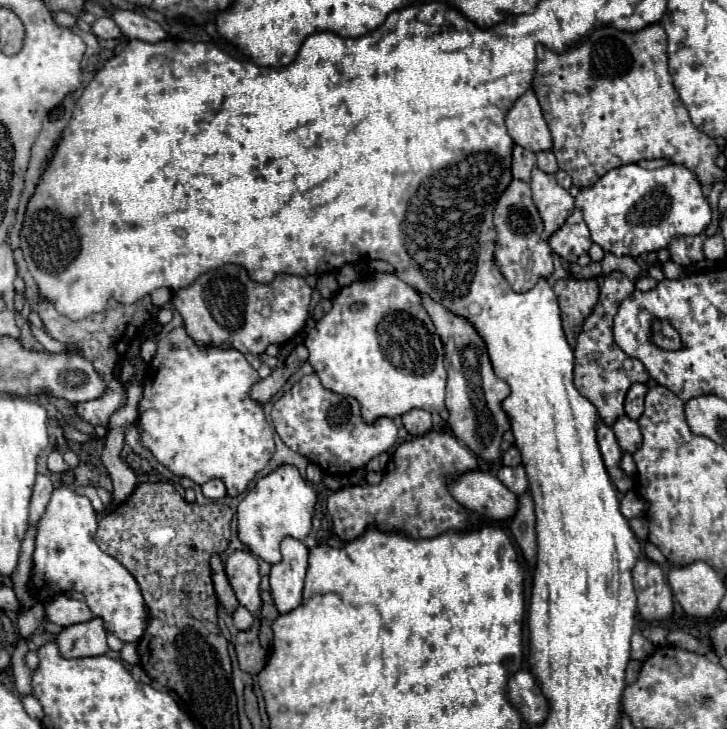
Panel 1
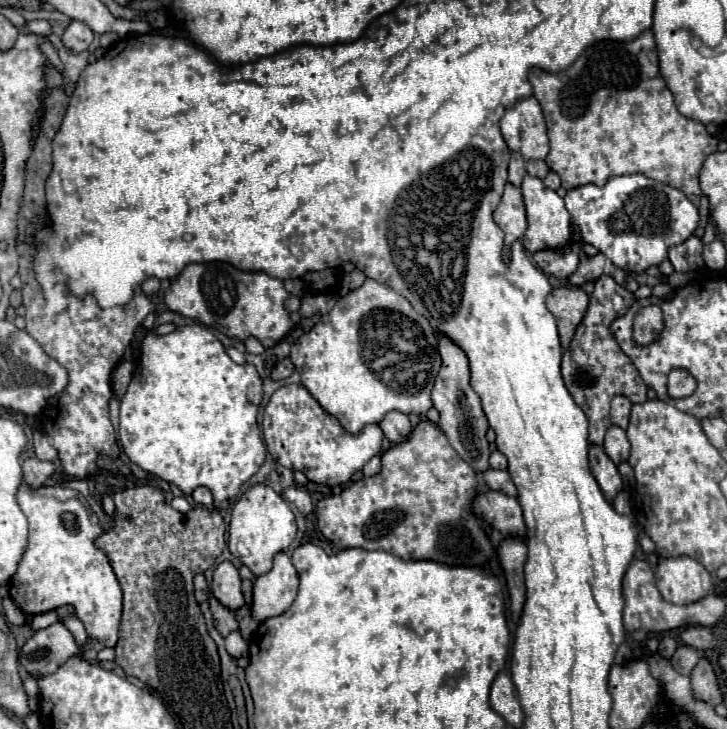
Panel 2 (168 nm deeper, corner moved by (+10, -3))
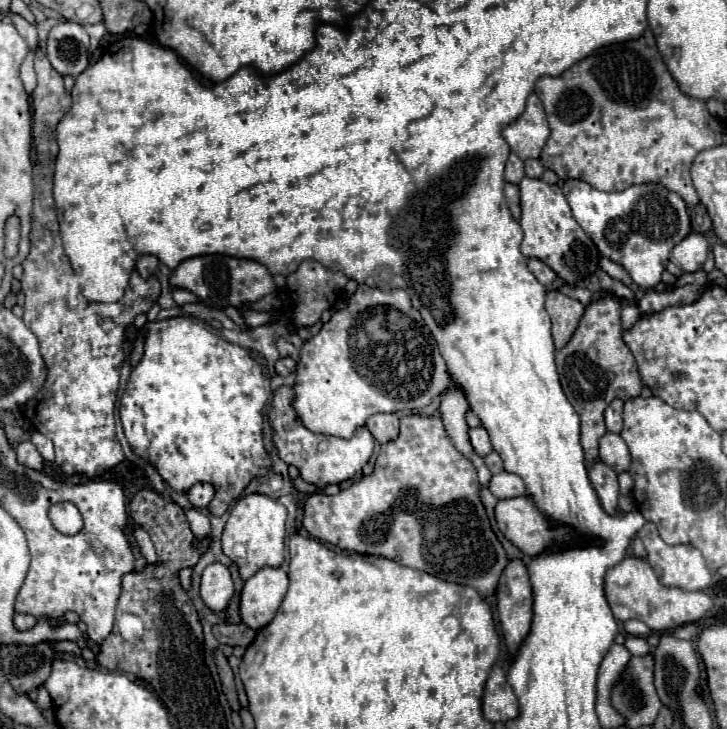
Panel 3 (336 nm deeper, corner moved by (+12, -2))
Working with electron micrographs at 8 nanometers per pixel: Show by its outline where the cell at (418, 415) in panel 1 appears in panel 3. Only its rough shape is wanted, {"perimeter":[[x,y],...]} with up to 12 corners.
{"perimeter":[[378,413],[366,427],[378,443],[398,437],[400,421],[394,413]]}

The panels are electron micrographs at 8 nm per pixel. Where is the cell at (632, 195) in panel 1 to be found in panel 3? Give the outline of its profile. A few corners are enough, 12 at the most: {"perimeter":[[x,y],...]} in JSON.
{"perimeter":[[656,185],[562,187],[600,253],[652,289],[690,233]]}

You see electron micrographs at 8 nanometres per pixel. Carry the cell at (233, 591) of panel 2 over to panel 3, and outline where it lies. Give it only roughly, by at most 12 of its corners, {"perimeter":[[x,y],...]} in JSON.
{"perimeter":[[226,565],[202,573],[200,597],[210,611],[224,611],[234,595]]}

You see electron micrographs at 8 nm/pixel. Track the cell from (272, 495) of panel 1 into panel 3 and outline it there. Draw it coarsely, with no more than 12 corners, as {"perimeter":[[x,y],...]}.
{"perimeter":[[254,493],[224,525],[246,581],[284,561],[286,507]]}

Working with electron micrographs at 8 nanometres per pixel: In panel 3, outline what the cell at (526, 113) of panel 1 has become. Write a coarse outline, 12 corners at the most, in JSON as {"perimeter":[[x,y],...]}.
{"perimeter":[[536,93],[502,131],[520,159],[540,157],[550,127]]}

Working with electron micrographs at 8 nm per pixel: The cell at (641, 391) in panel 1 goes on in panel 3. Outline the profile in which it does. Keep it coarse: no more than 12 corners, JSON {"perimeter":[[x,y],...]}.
{"perimeter":[[614,399],[606,411],[606,429],[622,431],[622,401]]}

